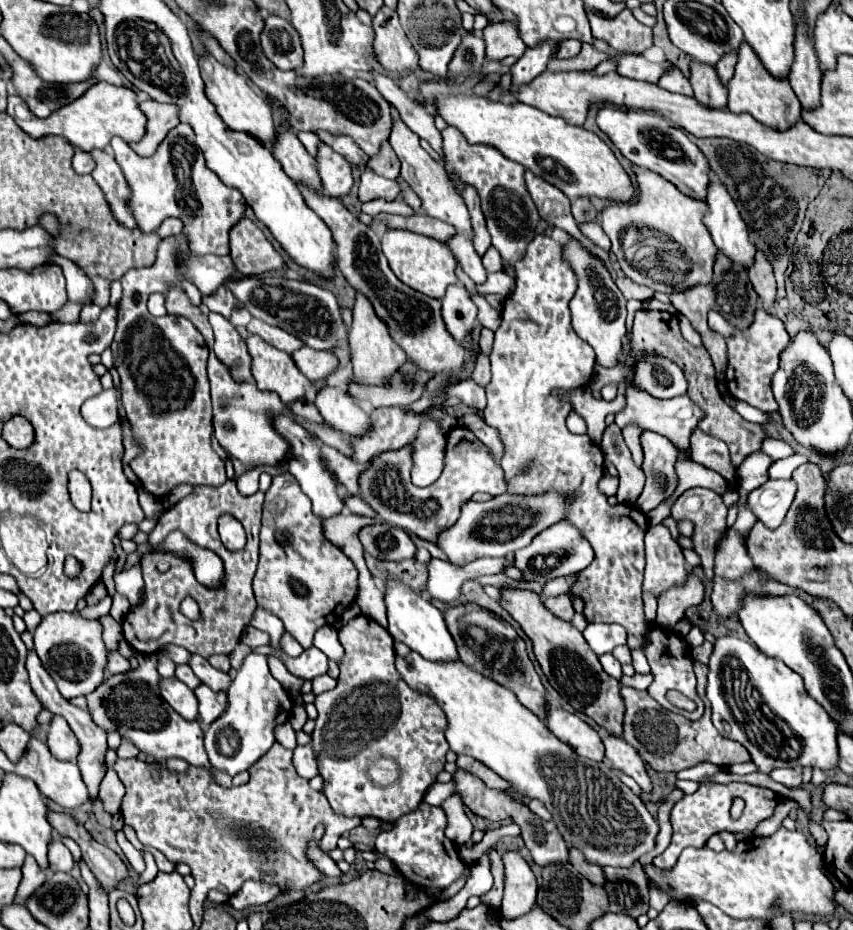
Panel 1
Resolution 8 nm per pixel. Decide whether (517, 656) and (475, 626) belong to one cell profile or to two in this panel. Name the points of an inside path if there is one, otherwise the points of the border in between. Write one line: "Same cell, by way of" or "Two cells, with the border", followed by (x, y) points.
Same cell, by way of (495, 645)

